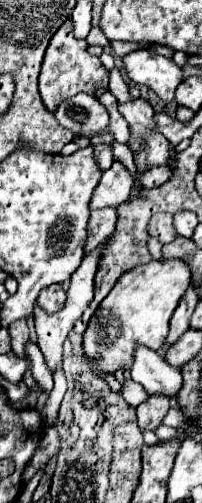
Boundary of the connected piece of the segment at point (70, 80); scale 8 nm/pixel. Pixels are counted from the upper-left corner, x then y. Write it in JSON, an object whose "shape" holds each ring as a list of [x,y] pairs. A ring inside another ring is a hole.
{"shape":[[[65,21],[61,29],[53,35],[45,51],[45,59],[43,59],[43,67],[39,75],[39,93],[45,107],[49,111],[55,111],[63,99],[73,97],[75,93],[81,93],[81,91],[91,93],[99,99],[107,91],[107,79],[109,79],[109,71],[101,65],[99,57],[93,57],[87,53],[87,41],[75,39],[71,21]]]}

